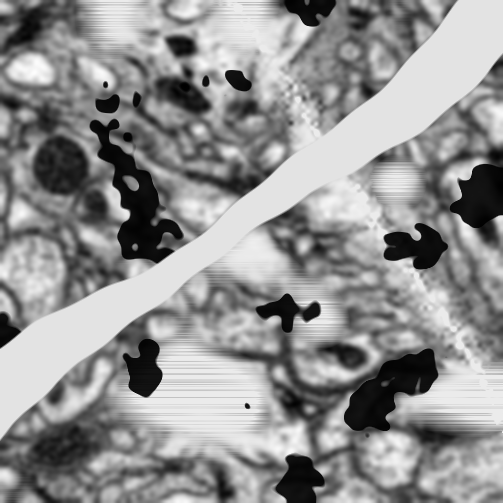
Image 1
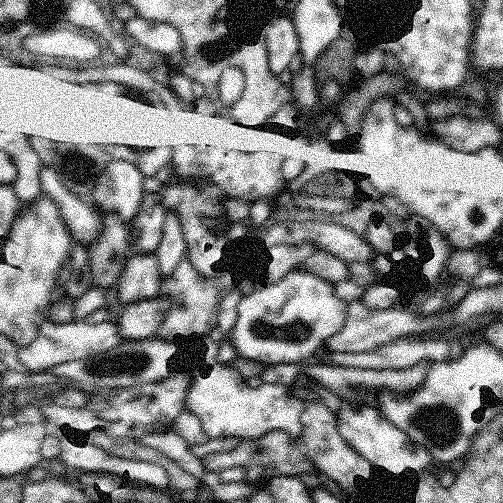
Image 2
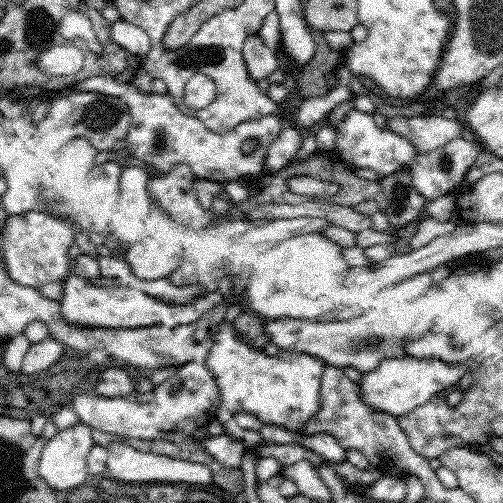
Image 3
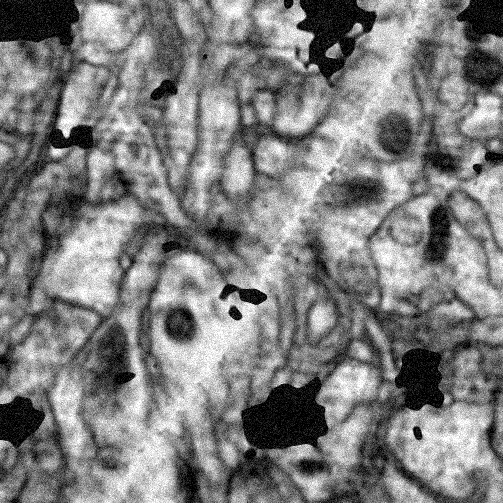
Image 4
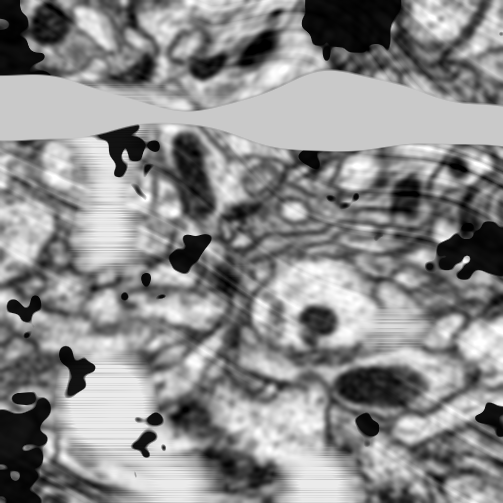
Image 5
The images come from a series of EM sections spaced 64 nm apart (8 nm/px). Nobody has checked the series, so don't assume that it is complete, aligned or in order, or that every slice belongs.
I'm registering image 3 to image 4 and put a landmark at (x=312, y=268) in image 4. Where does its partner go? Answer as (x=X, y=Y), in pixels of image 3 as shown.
(x=247, y=187)

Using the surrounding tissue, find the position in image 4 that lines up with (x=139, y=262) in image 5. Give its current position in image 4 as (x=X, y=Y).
(x=256, y=145)

